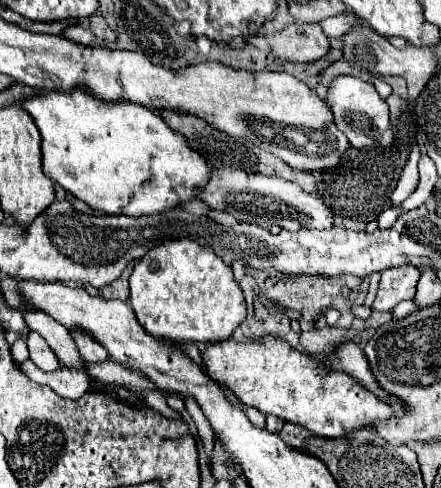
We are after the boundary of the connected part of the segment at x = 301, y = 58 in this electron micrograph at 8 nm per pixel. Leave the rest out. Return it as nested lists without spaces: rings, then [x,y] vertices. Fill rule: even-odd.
[[[296,22],[282,32],[276,34],[260,32],[260,36],[268,38],[272,52],[278,58],[292,60],[292,62],[310,64],[330,52],[330,38],[324,34],[320,24]]]

